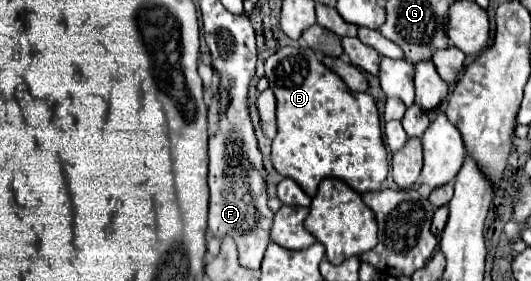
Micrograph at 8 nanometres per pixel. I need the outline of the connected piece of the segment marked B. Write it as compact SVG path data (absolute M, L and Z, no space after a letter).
M284 46L266 60L264 68L278 100L278 134L272 140L274 168L296 180L308 196L316 194L324 178L344 180L360 194L382 188L388 156L374 98L350 92L344 80L330 72L310 48Z

